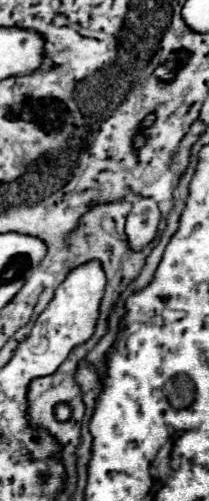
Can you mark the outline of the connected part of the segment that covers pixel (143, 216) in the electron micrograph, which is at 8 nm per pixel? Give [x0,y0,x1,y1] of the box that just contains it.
[128,197,160,249]

